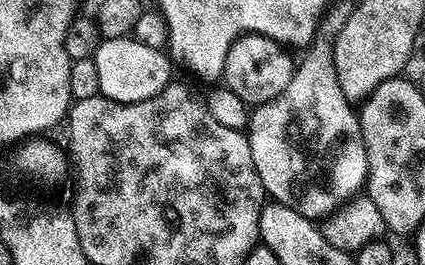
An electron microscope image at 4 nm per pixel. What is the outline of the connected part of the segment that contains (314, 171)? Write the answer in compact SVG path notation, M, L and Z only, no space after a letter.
M315 37L312 45L305 51L306 59L297 63L288 88L284 88L284 92L280 92L280 96L276 96L271 102L253 107L248 127L252 164L256 164L256 172L267 195L273 201L299 210L305 218L311 220L325 220L339 206L349 202L365 187L370 172L359 111L340 88L334 67L335 47L322 37Z

